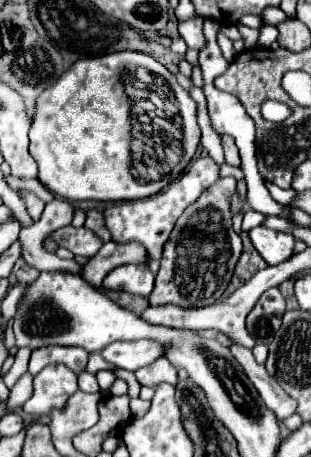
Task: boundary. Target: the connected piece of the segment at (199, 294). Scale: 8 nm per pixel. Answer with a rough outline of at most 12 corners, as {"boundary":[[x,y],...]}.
{"boundary":[[219,179],[165,243],[149,305],[221,299],[241,255]]}

